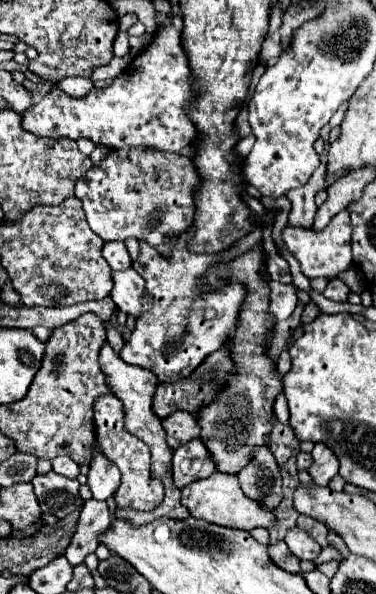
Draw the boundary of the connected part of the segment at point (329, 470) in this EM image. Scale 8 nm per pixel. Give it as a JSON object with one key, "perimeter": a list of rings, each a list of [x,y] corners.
{"perimeter":[[[316,443],[312,457],[314,457],[314,463],[308,469],[308,473],[314,477],[316,485],[328,485],[328,481],[338,473],[336,455],[324,443]]]}

